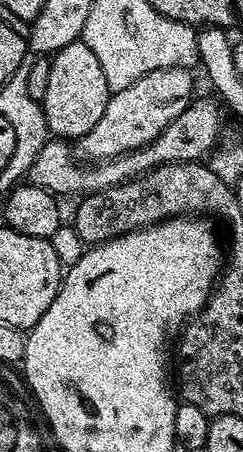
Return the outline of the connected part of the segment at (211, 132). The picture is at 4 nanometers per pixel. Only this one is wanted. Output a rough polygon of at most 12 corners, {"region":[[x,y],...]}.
{"region":[[193,101],[150,144],[72,166],[49,140],[27,181],[57,196],[129,182],[167,162],[207,159],[222,138],[221,107]]}

